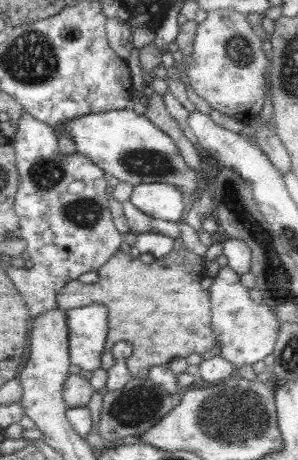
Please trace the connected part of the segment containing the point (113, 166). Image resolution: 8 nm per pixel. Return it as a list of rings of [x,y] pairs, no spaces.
[[[131,108],[85,114],[63,124],[57,124],[56,132],[59,131],[71,133],[77,145],[77,152],[86,154],[92,163],[107,171],[109,177],[128,182],[133,186],[152,182],[169,184],[181,192],[187,207],[197,201],[199,174],[187,167],[173,141],[162,130],[151,124],[144,114],[138,115]]]

